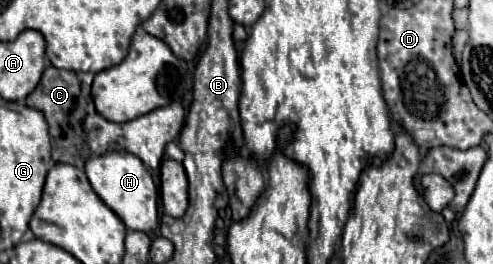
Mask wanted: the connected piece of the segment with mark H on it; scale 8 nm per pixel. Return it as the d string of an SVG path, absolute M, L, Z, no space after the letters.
M108 152L102 156L92 156L86 162L86 176L94 192L104 200L108 208L112 208L120 216L126 228L150 232L158 226L158 190L150 170L138 156L132 156L128 152Z

